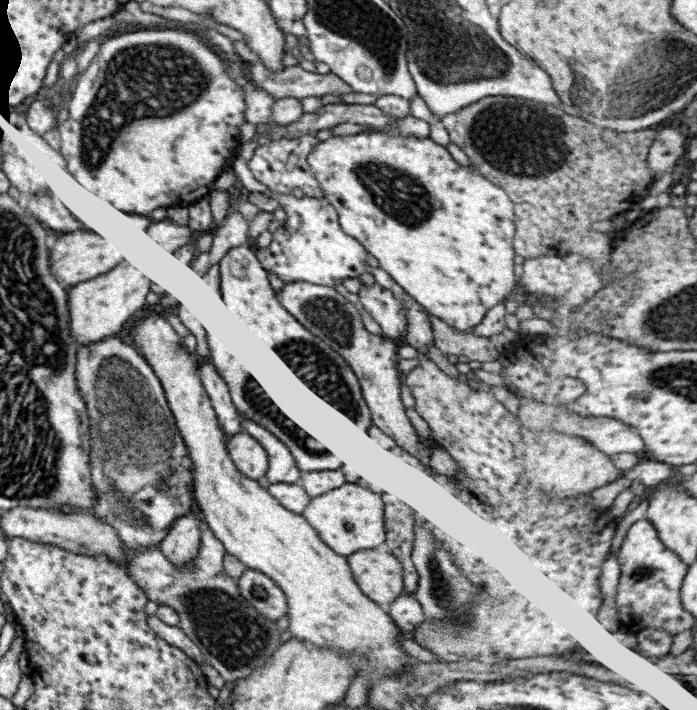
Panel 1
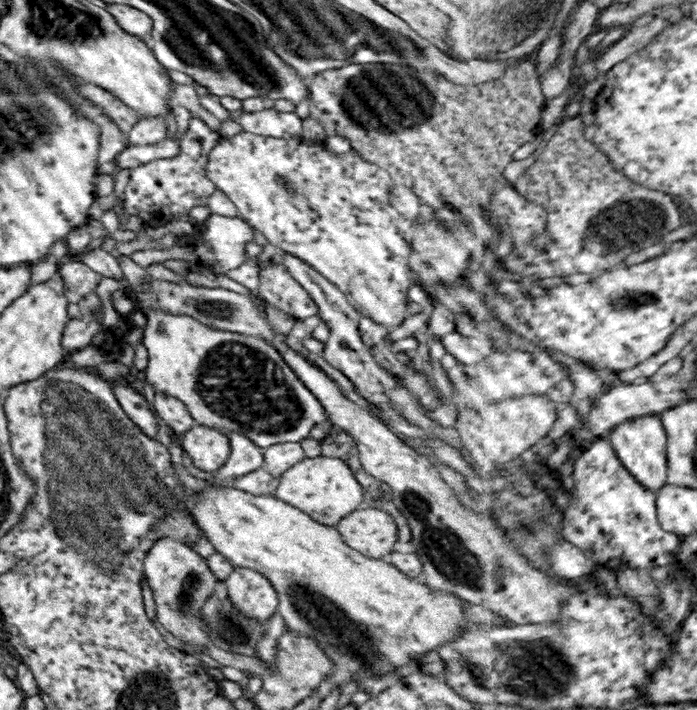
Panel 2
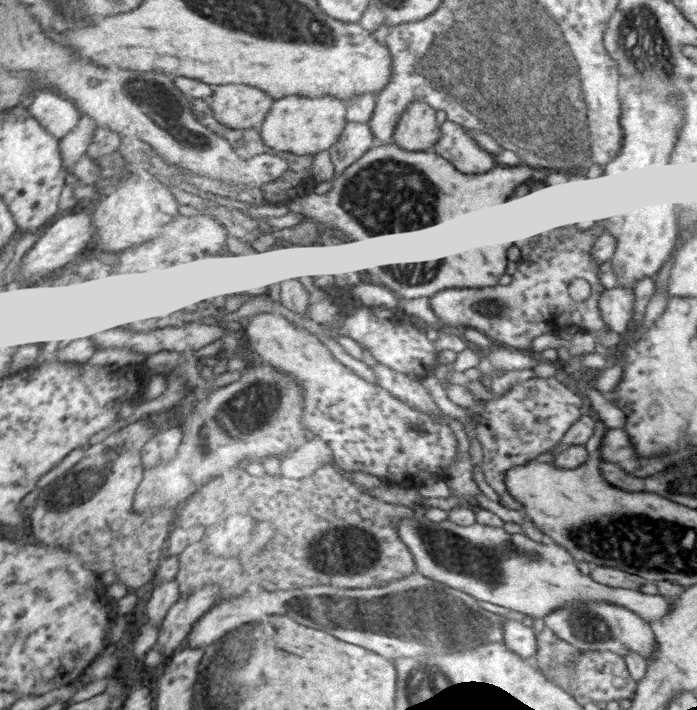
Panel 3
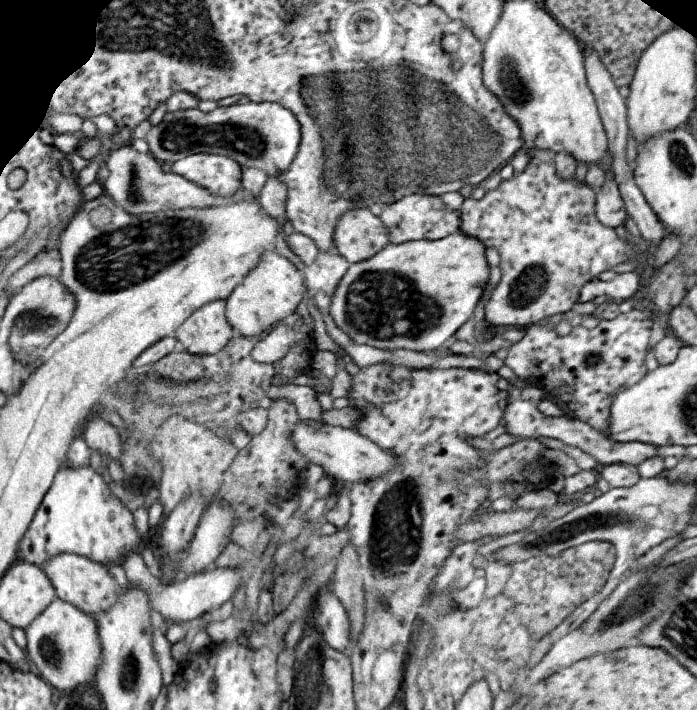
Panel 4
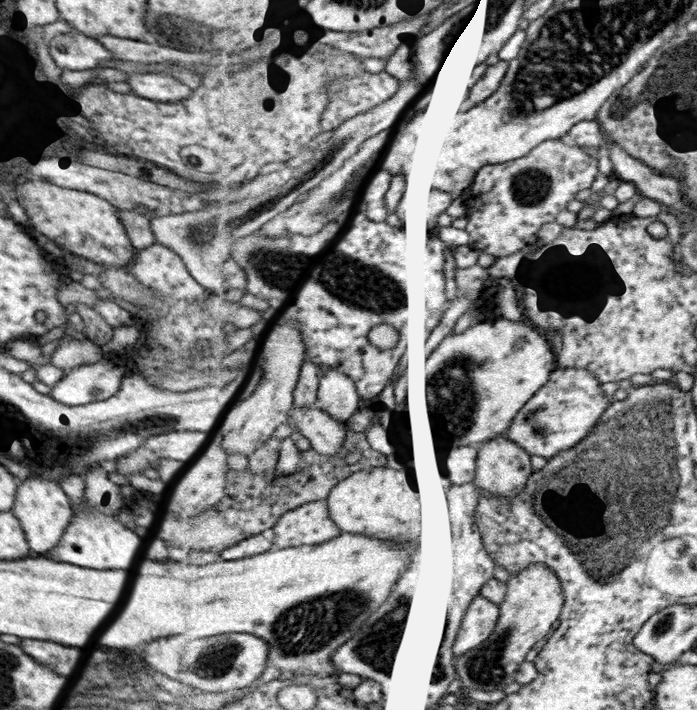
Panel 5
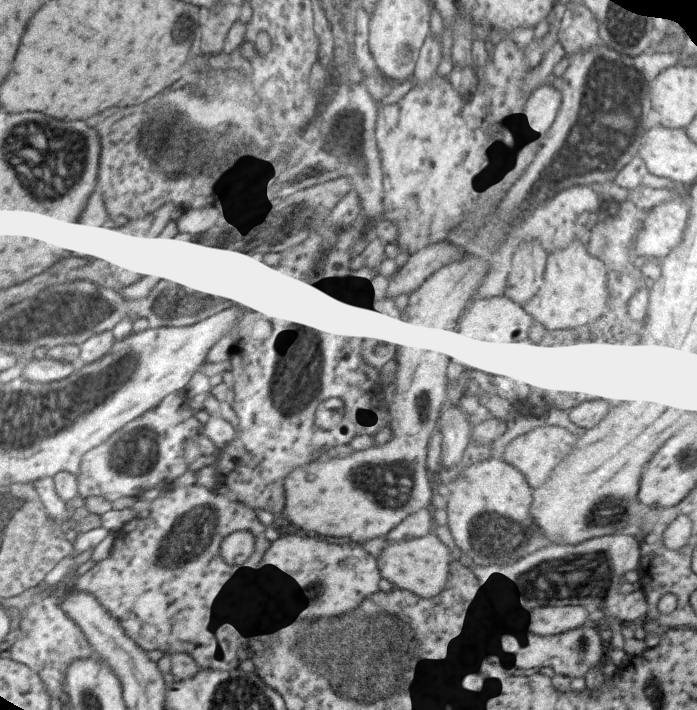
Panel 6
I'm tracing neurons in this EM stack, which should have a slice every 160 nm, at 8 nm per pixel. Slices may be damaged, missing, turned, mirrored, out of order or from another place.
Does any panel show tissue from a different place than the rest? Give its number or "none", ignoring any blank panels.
none

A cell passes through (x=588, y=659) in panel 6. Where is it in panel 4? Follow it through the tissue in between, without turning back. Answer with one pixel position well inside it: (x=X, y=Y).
(x=264, y=134)

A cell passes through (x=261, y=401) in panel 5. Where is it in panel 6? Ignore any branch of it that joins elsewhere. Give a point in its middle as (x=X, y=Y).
(x=496, y=321)

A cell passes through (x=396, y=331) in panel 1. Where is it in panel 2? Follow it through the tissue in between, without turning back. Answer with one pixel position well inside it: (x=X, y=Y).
(x=276, y=285)

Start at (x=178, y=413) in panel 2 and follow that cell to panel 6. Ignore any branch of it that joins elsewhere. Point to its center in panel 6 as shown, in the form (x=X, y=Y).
(x=311, y=578)

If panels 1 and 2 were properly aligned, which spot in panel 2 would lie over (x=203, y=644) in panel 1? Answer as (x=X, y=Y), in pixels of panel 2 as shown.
(x=208, y=640)

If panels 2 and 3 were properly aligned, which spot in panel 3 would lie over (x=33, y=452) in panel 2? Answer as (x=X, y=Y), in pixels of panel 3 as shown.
(x=588, y=97)

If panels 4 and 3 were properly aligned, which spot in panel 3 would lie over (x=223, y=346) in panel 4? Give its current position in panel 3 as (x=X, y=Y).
(x=241, y=126)

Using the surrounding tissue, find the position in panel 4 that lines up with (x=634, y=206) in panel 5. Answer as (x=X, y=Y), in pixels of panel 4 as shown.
(x=634, y=267)

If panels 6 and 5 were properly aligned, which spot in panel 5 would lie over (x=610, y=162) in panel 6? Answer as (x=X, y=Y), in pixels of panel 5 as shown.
(x=74, y=474)

